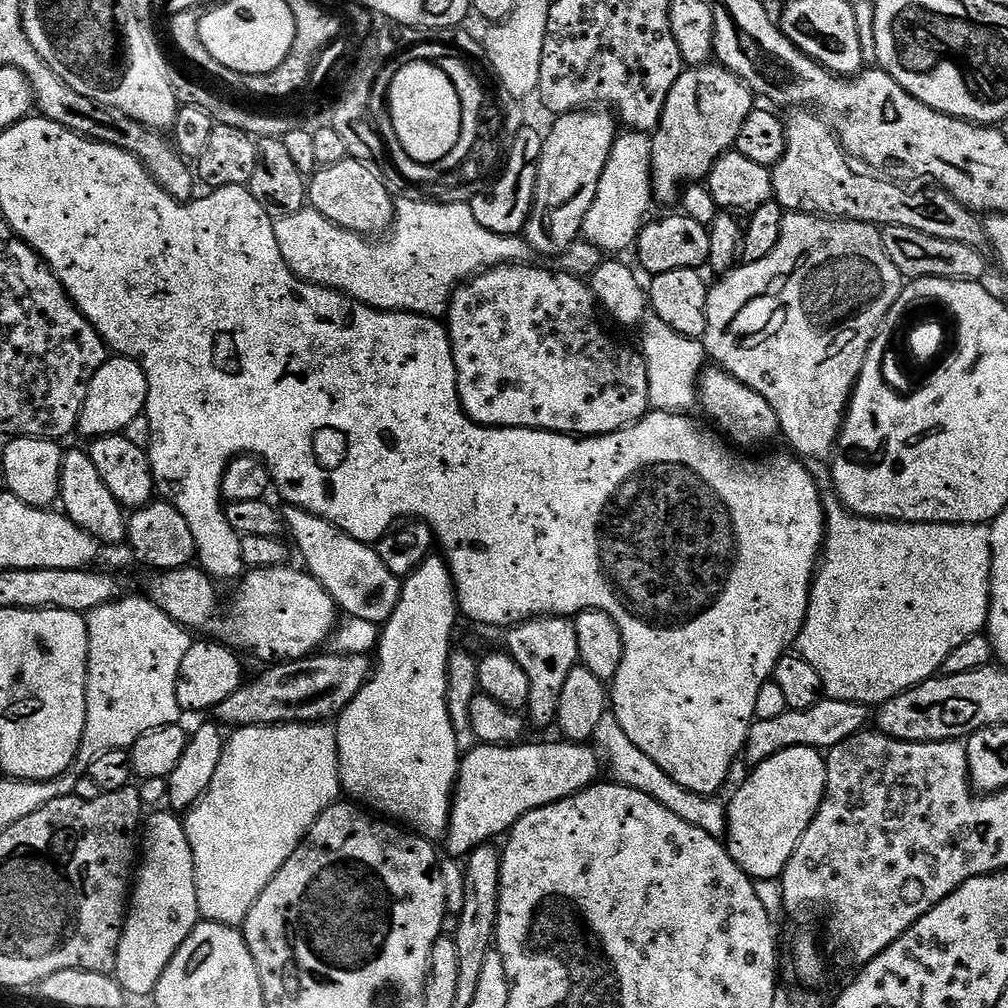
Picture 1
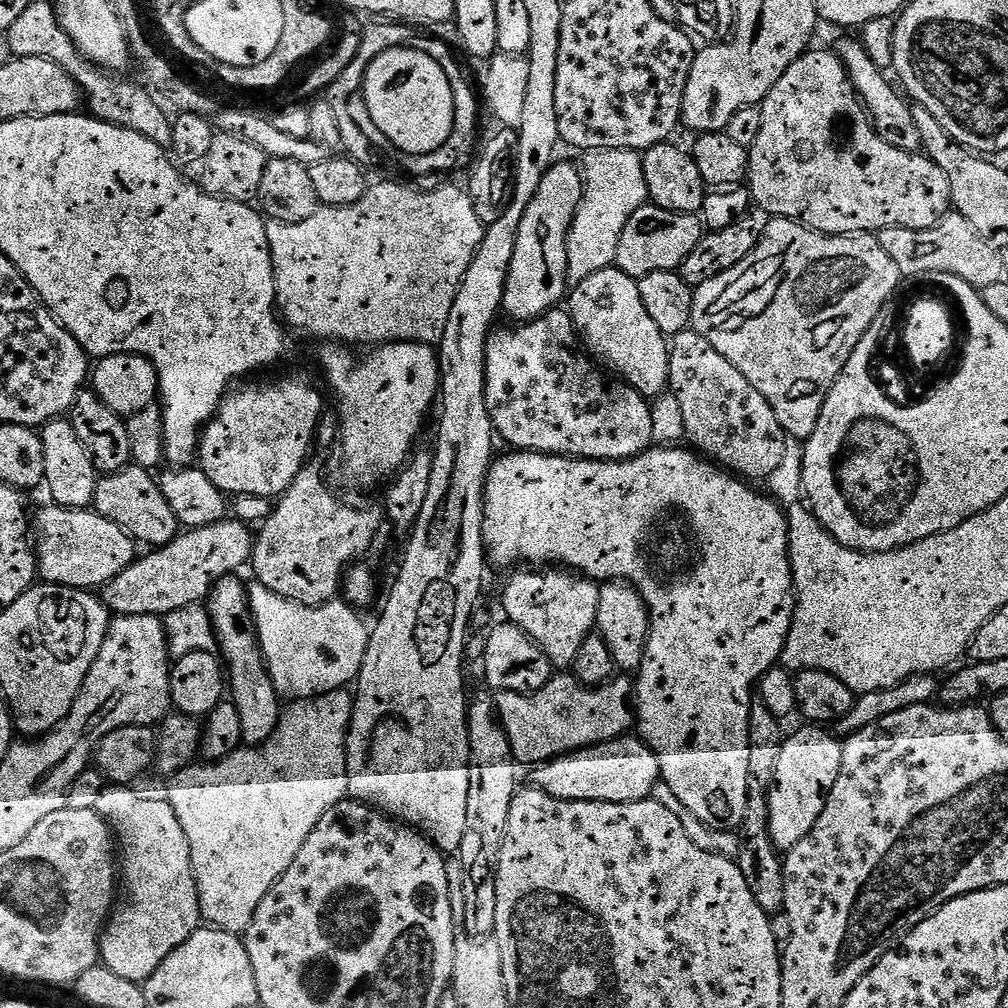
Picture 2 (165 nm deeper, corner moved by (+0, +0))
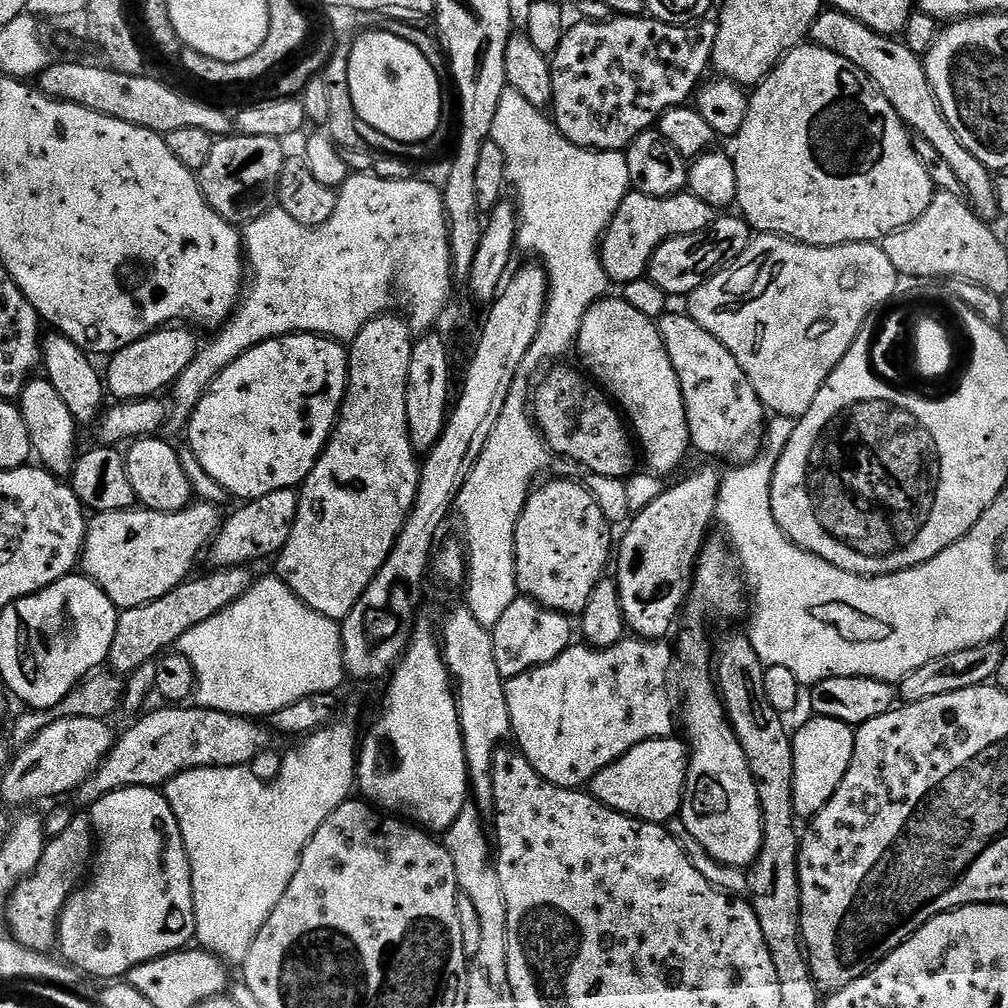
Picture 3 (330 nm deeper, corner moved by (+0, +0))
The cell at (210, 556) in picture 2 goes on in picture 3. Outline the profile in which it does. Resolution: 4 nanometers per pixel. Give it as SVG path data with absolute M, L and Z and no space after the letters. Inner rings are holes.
M297 489L274 490L274 494L266 494L266 498L247 501L232 517L221 523L220 531L217 532L215 540L210 545L212 552L213 569L218 568L242 568L255 565L255 560L264 560L279 556L280 551L286 546L290 538L290 530L294 530L294 518L298 518L298 506L300 505L300 494Z

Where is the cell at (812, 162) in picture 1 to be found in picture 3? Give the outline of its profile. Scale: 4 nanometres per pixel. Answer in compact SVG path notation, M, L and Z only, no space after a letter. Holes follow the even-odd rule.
M811 42L801 43L799 48L790 49L784 56L783 60L772 69L770 75L764 77L759 84L751 89L748 98L748 109L746 110L746 122L742 122L742 130L738 130L738 134L734 138L736 149L731 149L730 155L734 162L734 170L738 174L738 194L736 195L735 207L738 209L739 215L743 216L744 221L752 227L753 233L767 234L769 236L785 236L787 240L796 240L799 244L809 244L810 246L818 246L819 248L829 248L830 246L838 246L839 244L870 244L873 242L883 241L884 237L892 232L897 232L899 228L905 228L910 222L914 222L926 210L926 206L930 206L934 195L934 189L930 182L930 174L926 174L926 166L922 166L922 162L918 158L918 154L912 145L914 136L907 124L902 122L902 118L894 110L894 106L890 106L890 102L878 90L878 86L863 70L858 66L854 66L854 62L850 62L846 58L842 58L842 54L834 54L830 50L821 48L818 44Z

